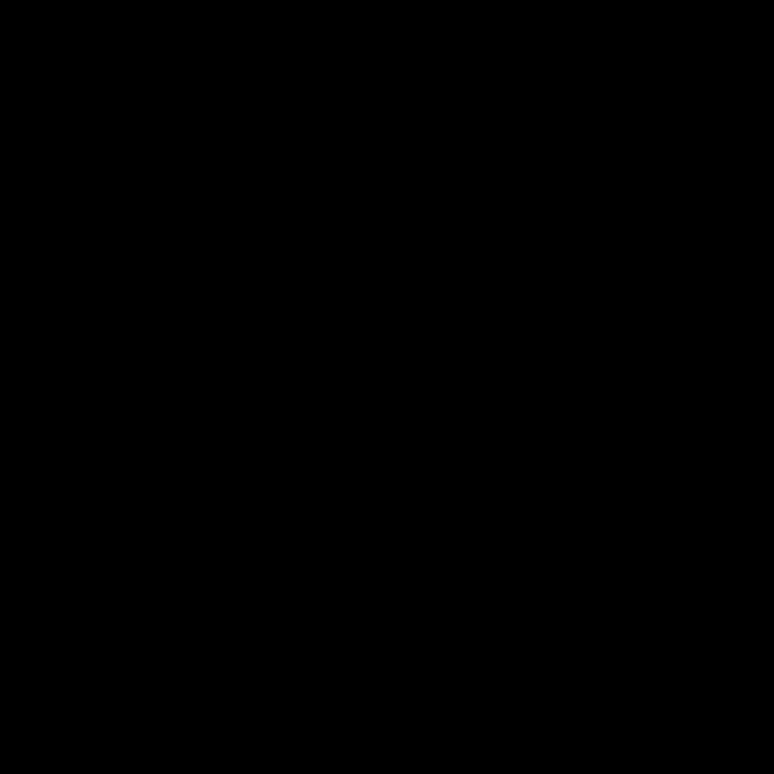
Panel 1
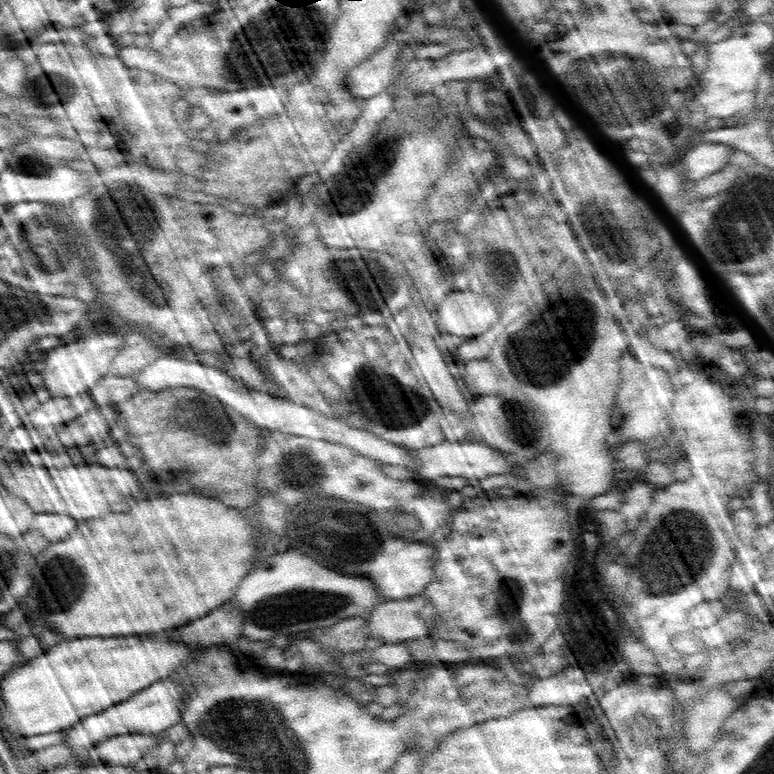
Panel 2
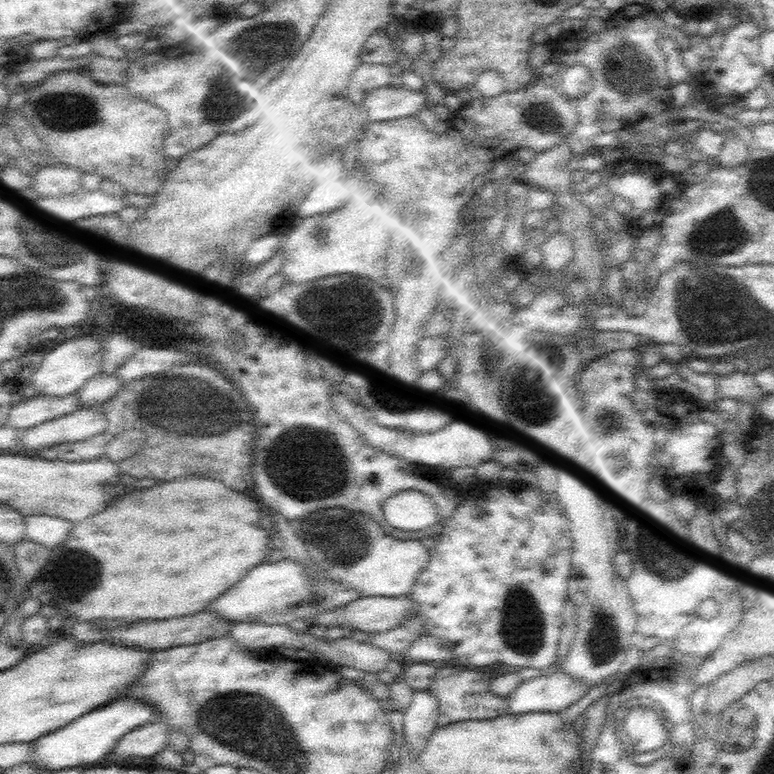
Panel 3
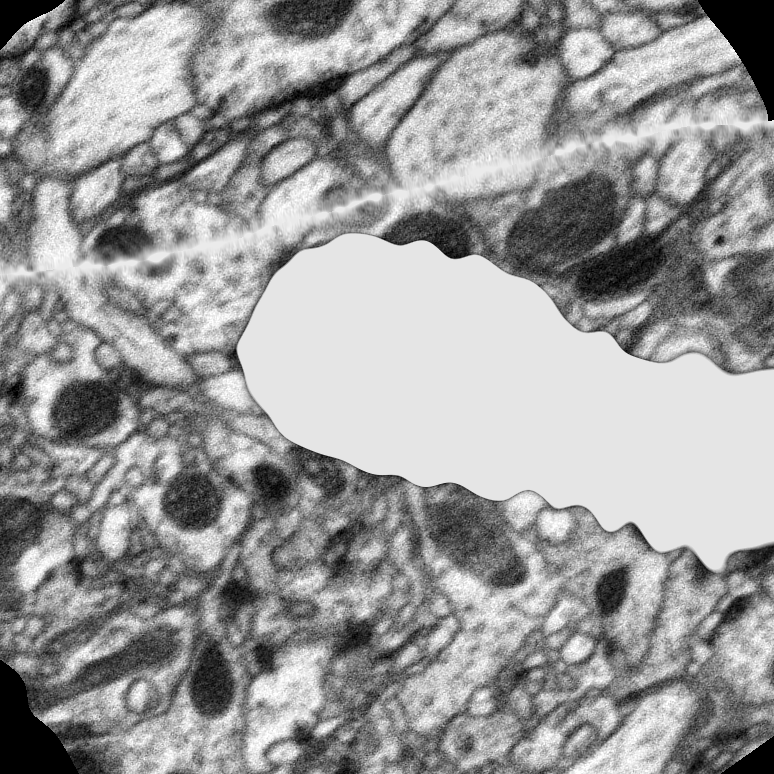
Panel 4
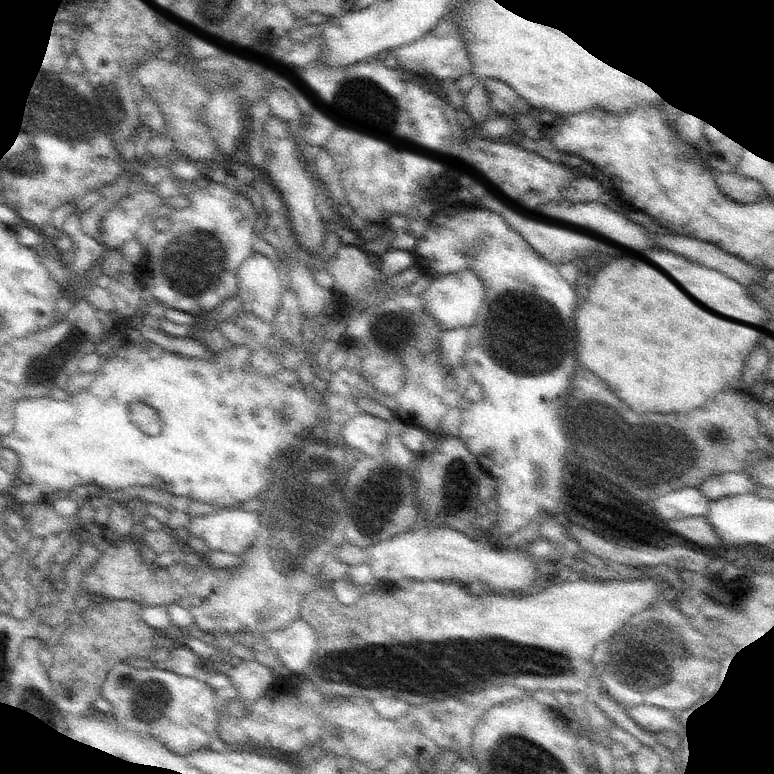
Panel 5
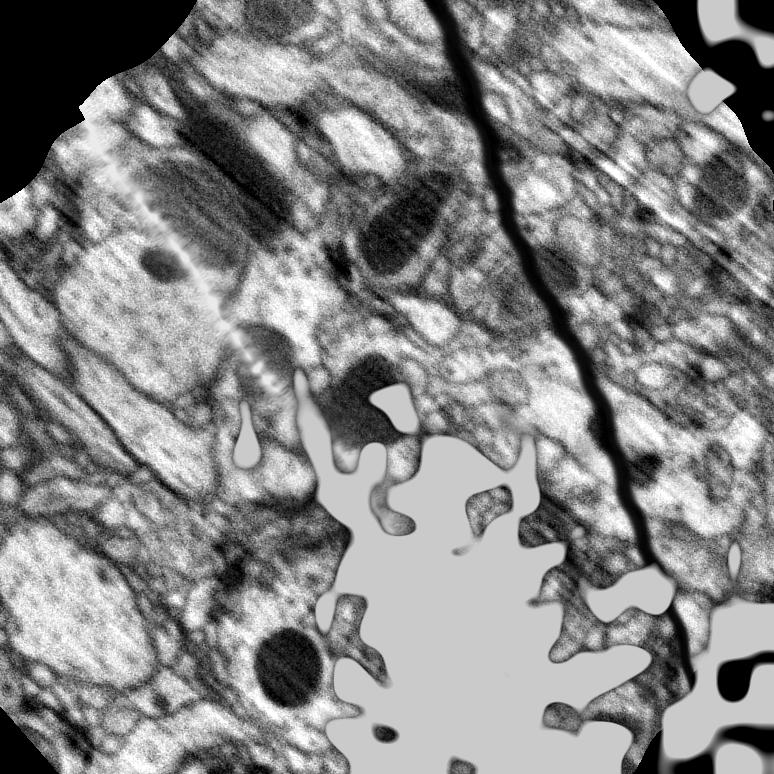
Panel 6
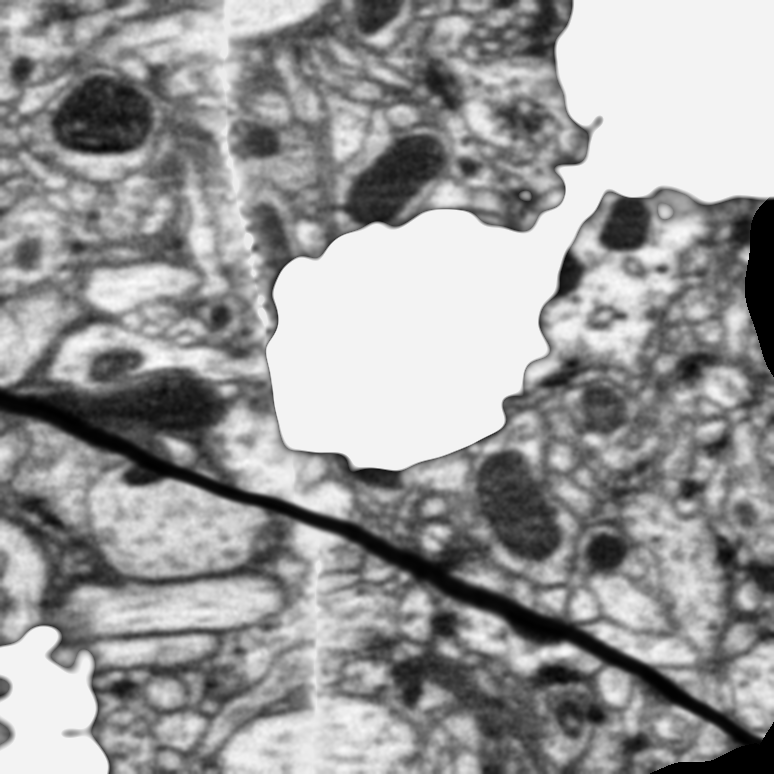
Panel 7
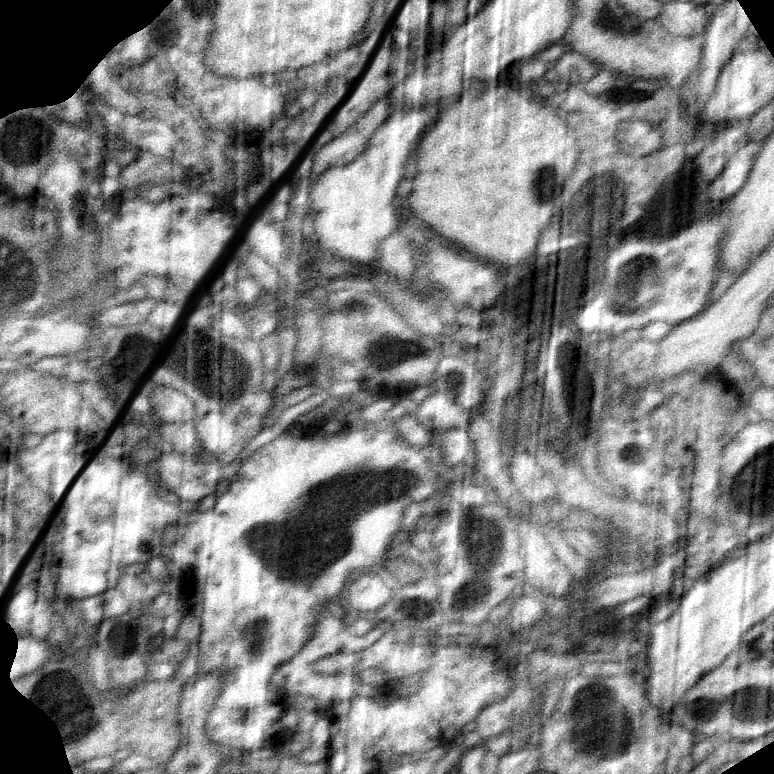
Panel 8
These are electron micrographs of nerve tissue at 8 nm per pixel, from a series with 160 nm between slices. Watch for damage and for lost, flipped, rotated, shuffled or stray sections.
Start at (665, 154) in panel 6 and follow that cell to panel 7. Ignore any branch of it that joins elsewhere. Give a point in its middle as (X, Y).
(435, 1)

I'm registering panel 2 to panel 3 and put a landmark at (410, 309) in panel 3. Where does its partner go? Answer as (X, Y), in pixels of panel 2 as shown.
(422, 278)

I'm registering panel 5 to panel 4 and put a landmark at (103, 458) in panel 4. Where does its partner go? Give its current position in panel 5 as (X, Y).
(182, 161)

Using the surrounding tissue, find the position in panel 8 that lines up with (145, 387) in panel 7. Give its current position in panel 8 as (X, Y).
(599, 285)

